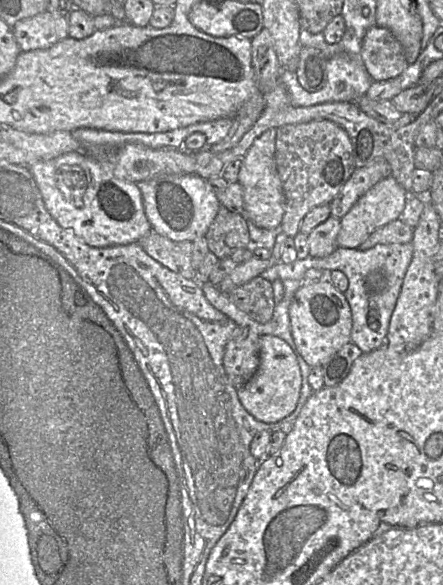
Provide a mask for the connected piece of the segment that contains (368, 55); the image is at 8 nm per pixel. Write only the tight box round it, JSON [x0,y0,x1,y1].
[361,25,409,82]

